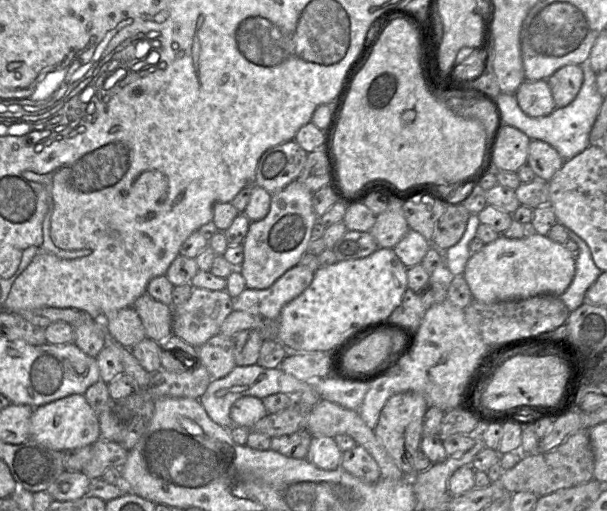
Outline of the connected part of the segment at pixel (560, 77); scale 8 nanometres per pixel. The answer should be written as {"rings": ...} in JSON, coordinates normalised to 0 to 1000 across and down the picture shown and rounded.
{"rings":[[[941,125],[919,135],[903,153],[916,211],[937,205],[952,186],[962,159],[957,127]]]}

